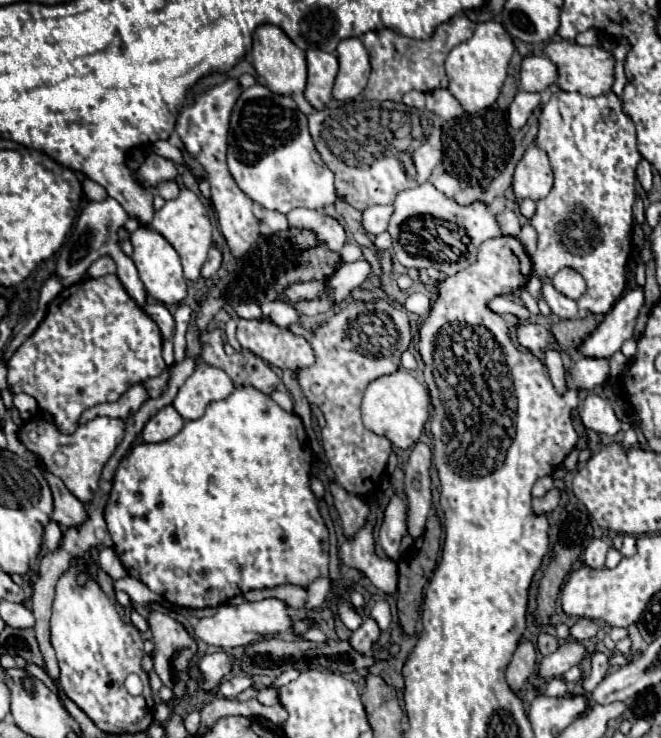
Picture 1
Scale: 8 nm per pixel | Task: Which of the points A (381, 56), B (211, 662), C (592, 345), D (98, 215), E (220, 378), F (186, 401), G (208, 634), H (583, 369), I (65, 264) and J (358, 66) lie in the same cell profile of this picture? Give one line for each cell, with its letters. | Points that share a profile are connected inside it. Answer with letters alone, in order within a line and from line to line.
A
B
C
D I
E F
G
H
J

